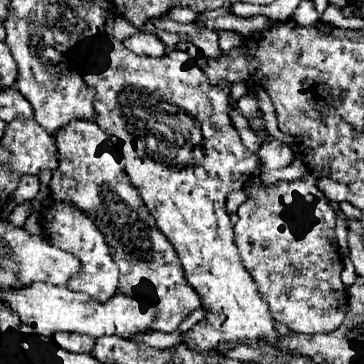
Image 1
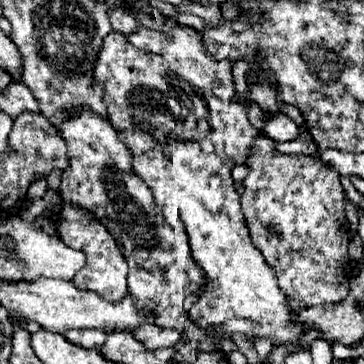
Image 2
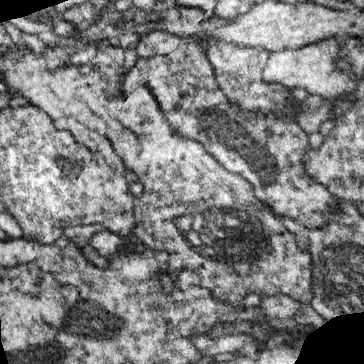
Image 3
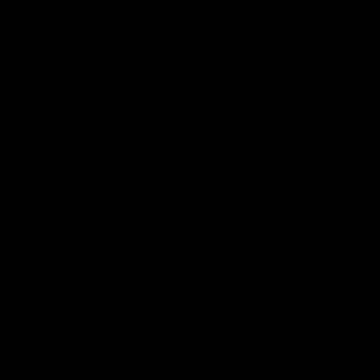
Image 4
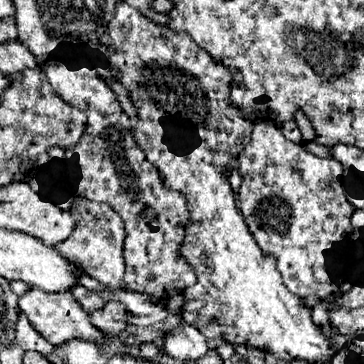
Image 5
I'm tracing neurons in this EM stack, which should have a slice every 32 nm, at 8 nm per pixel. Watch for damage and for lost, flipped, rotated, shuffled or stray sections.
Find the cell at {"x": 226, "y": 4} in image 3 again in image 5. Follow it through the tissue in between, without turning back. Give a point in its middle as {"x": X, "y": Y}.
{"x": 90, "y": 302}

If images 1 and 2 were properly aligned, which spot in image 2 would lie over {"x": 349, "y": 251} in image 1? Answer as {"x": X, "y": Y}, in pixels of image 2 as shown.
{"x": 357, "y": 222}

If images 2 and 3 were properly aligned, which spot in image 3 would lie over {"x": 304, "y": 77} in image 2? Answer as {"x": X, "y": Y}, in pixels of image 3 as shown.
{"x": 102, "y": 301}

